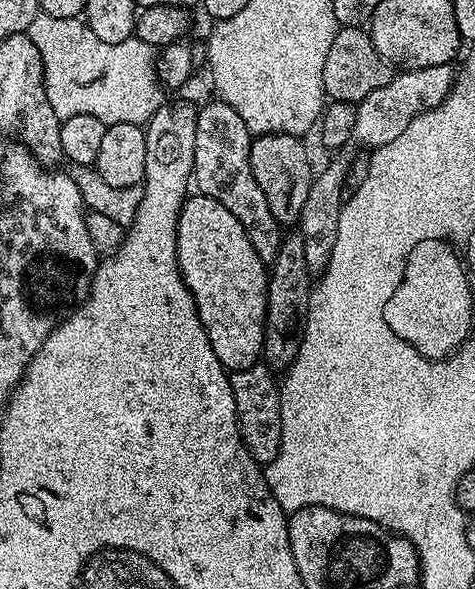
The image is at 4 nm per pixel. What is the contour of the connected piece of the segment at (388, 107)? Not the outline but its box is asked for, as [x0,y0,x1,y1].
[354,64,457,151]

